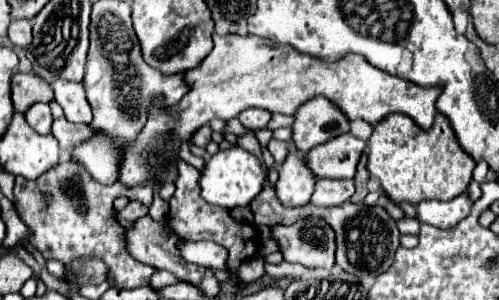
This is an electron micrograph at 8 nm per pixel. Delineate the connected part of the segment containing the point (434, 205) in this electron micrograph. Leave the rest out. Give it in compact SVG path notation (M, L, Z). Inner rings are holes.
M462 193L450 201L422 201L418 203L416 213L420 223L448 229L470 213L470 205L472 201L468 199L466 193Z

